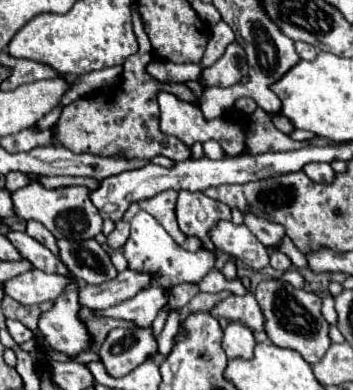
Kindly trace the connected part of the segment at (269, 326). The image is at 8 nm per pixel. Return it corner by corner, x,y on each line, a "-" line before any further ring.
280,279
258,283
254,295
256,295
256,301
264,315
264,331
268,335
268,339
278,347
298,351
308,363
318,363
332,343
328,337
330,325
320,313
322,299
314,293
308,293
304,289
296,289
288,283
282,283

